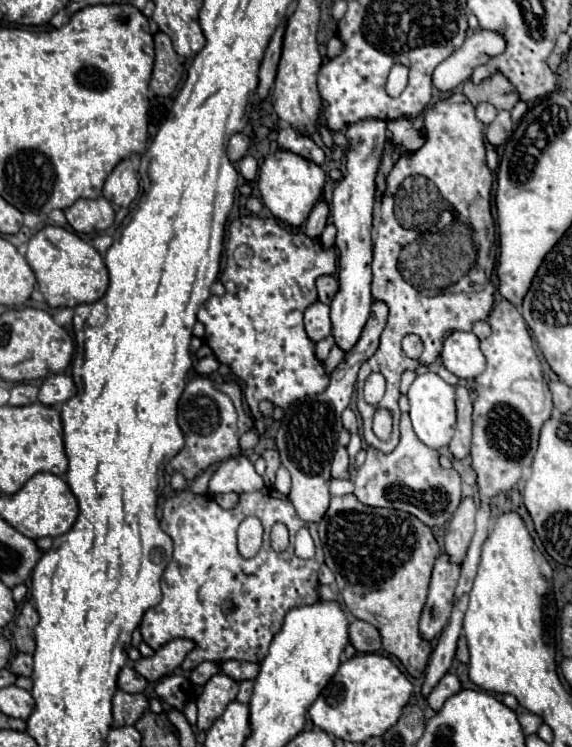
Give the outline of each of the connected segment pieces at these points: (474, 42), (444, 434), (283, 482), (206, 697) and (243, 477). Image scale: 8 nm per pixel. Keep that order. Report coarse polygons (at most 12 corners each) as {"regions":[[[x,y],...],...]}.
{"regions":[[[479,29],[433,71],[453,91],[489,57],[505,51],[499,33]],[[437,373],[409,387],[415,435],[431,449],[455,431],[455,387]],[[279,467],[275,487],[283,495],[289,493],[291,477],[285,467]],[[213,675],[197,699],[197,727],[207,731],[237,697],[239,683]],[[245,455],[217,465],[209,493],[245,493],[265,487]]]}

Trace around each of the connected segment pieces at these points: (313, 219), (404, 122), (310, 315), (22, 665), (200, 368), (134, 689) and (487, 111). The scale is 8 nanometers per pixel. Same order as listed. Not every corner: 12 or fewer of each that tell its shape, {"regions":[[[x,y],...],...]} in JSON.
{"regions":[[[321,199],[305,223],[305,235],[317,239],[327,225],[327,203]],[[409,119],[387,123],[391,139],[403,151],[417,151],[423,135]],[[329,305],[305,309],[305,331],[317,343],[331,335]],[[19,653],[11,663],[15,675],[31,677],[33,657]],[[211,357],[199,359],[195,371],[209,375],[217,371],[219,361]],[[131,665],[119,671],[117,685],[127,693],[141,693],[145,681]],[[491,103],[477,107],[477,119],[489,125],[497,117]]]}

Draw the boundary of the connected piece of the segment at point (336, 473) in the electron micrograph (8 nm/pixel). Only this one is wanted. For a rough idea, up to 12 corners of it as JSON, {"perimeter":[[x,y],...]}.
{"perimeter":[[339,447],[333,463],[333,479],[351,479],[351,461]]}

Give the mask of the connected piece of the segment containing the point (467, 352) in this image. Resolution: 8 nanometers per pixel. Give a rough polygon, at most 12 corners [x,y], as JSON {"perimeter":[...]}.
{"perimeter":[[453,331],[441,361],[461,379],[485,369],[475,333]]}

